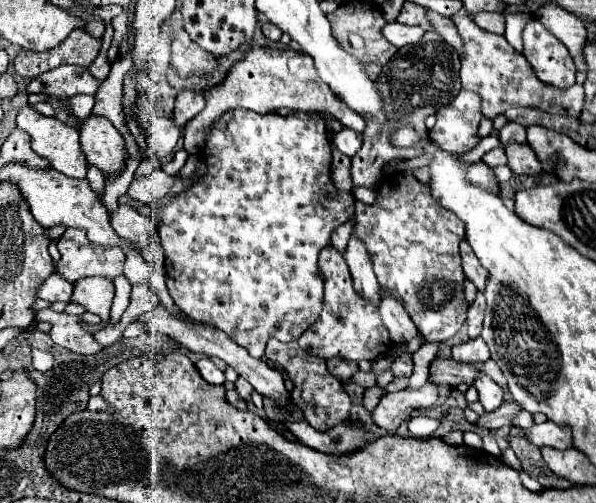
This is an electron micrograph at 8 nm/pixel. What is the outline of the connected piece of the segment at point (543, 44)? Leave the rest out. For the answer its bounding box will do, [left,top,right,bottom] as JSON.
[522,17,576,89]

